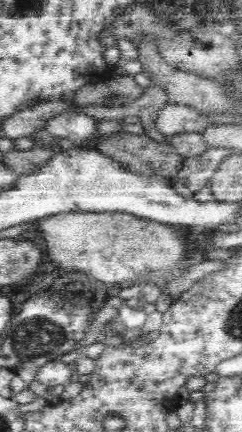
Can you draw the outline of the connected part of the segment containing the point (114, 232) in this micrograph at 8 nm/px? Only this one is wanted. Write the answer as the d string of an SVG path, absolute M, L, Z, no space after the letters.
M71 212L51 216L37 221L49 251L51 259L63 269L79 269L103 283L117 283L125 279L148 276L146 283L156 284L164 289L166 278L178 268L188 266L180 264L185 260L185 231L169 229L176 227L160 224L156 221L139 221L133 215L111 215L111 213Z

